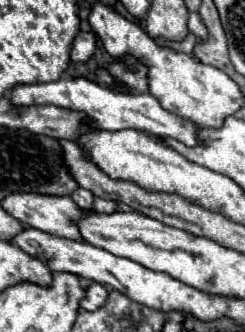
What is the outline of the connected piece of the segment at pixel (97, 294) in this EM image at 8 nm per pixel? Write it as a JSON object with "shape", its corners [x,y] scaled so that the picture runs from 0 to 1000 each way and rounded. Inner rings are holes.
{"shape":[[[367,852],[351,864],[351,889],[343,901],[327,907],[327,919],[351,931],[351,937],[392,937],[400,925],[416,925],[416,913],[433,913],[441,901],[441,870],[416,864],[408,852]]]}

